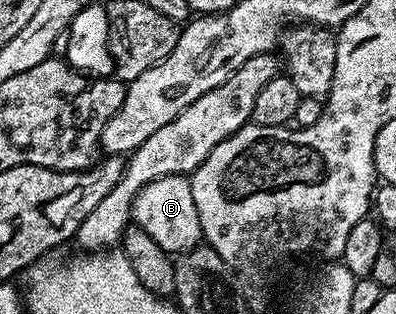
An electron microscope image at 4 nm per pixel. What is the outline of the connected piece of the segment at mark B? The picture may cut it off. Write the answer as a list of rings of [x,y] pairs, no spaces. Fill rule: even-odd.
[[[183,174],[162,176],[146,184],[146,188],[142,188],[142,192],[138,192],[134,200],[132,216],[135,225],[149,233],[158,248],[162,248],[167,254],[179,256],[201,245],[200,221],[198,208],[194,204],[192,184]]]

